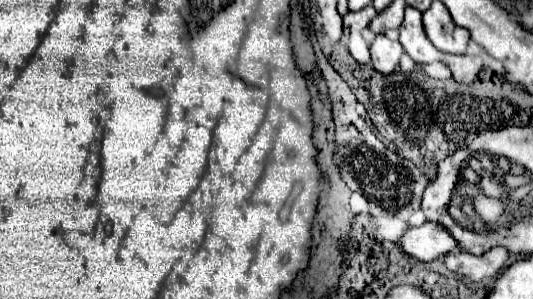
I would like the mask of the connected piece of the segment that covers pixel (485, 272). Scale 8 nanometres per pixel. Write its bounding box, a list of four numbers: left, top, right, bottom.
[443,248,507,282]

